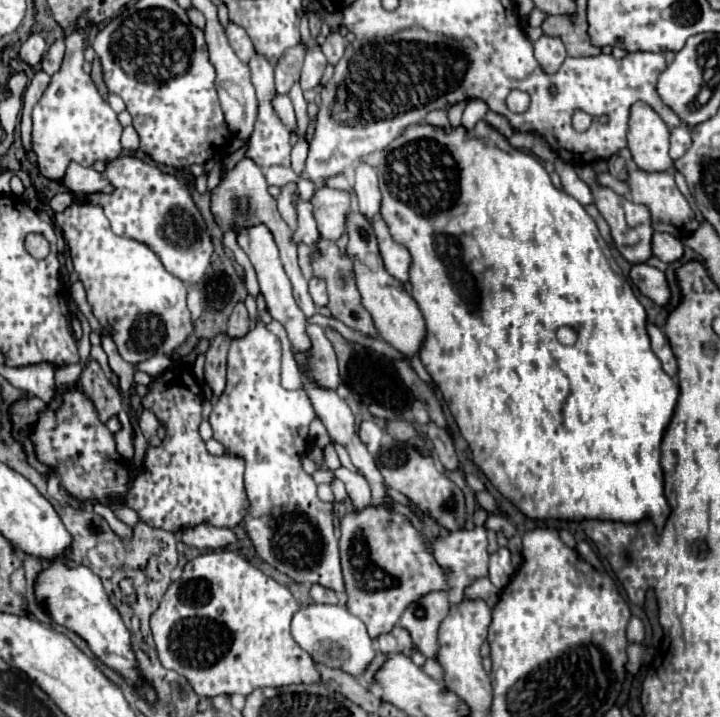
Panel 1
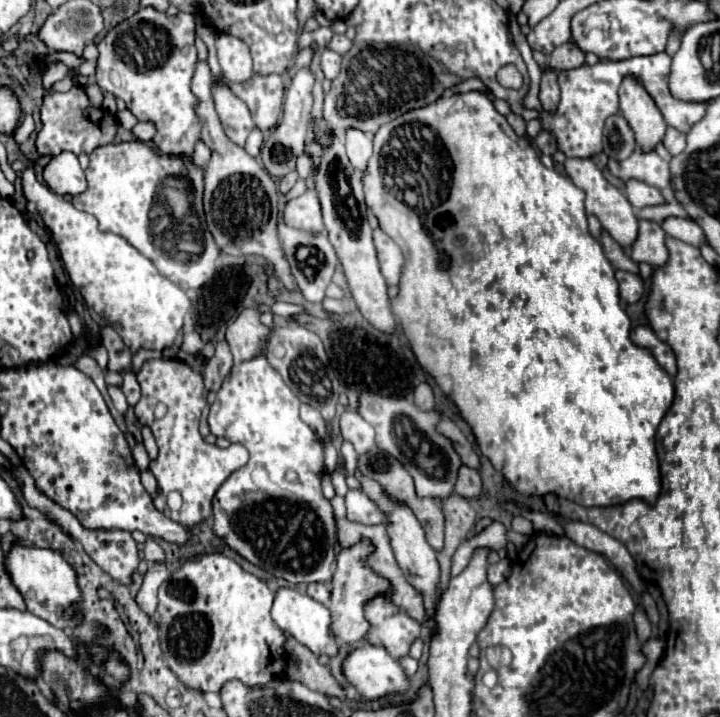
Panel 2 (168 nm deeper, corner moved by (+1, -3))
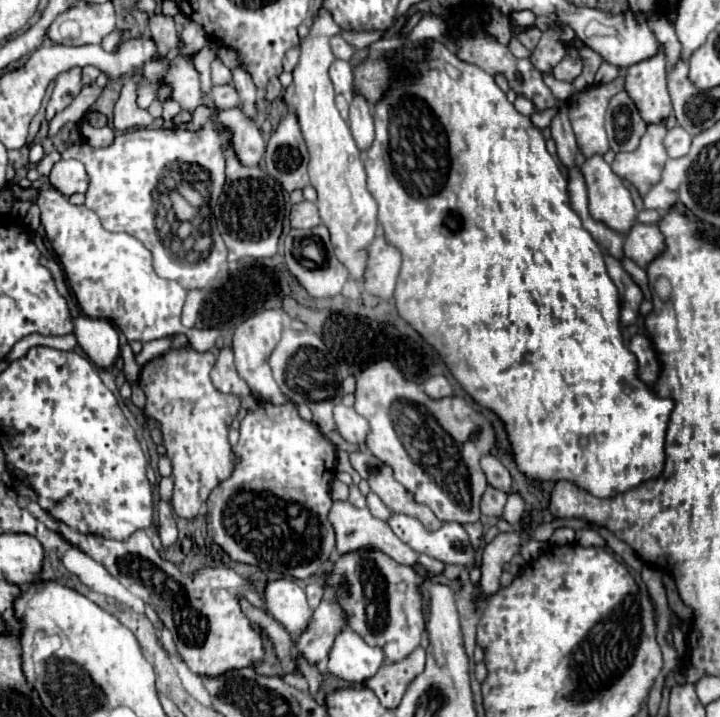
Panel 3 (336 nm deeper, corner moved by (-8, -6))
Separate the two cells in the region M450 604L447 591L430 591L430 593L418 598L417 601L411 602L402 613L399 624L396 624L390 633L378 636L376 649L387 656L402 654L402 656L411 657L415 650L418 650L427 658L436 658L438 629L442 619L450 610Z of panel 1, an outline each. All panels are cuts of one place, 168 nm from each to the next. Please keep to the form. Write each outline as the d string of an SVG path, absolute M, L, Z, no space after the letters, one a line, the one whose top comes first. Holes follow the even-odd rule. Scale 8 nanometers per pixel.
M430 591L406 606L400 617L399 625L410 632L415 650L427 658L436 658L438 629L450 604L447 591Z
M396 624L390 633L383 633L382 636L378 636L376 649L387 656L402 654L402 656L411 657L415 653L410 632L399 624Z

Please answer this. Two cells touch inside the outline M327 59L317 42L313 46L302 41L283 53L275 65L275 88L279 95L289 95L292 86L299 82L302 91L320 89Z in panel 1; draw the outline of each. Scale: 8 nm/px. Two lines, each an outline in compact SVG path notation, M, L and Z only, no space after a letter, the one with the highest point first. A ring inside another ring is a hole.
M302 41L283 53L275 65L275 88L279 95L289 95L292 86L299 82L303 61L309 47Z
M317 42L313 46L309 46L306 58L303 61L301 77L299 80L302 91L308 94L308 89L320 89L322 76L326 69L327 59L320 49Z

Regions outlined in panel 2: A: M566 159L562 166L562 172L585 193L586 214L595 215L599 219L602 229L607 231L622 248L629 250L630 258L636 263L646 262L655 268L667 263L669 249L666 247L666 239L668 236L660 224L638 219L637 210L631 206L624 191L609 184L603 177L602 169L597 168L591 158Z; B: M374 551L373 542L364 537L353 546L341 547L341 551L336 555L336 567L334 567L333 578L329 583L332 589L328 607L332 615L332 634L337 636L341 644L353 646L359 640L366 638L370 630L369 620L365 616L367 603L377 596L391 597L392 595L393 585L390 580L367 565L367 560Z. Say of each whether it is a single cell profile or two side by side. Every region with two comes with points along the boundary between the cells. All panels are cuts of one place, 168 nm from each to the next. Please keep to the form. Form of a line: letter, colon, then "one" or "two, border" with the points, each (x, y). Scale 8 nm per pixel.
A: two, border (638, 219), (638, 233), (629, 249)
B: one

